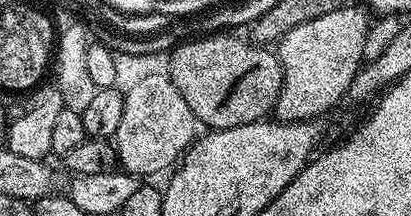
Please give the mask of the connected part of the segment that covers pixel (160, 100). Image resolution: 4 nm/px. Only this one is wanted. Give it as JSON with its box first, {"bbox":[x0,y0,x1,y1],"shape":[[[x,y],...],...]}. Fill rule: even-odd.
{"bbox":[112,73,199,176],"shape":[[[162,73],[146,78],[124,91],[124,112],[112,139],[117,165],[141,176],[169,171],[194,145],[199,130],[196,116],[169,76]]]}

